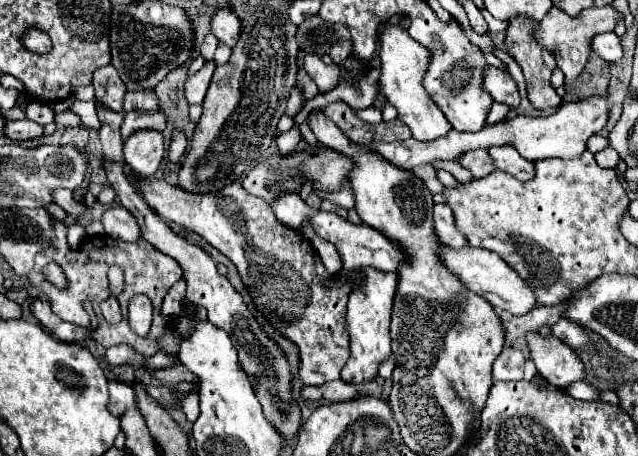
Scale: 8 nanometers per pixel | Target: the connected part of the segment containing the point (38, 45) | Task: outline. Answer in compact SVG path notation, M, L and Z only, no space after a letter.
M27 30L27 34L25 34L25 38L23 38L23 44L25 44L25 48L29 48L31 52L41 52L41 54L45 54L45 52L49 52L49 48L51 48L51 40L49 40L49 36L45 34L45 32L41 32L41 30Z

